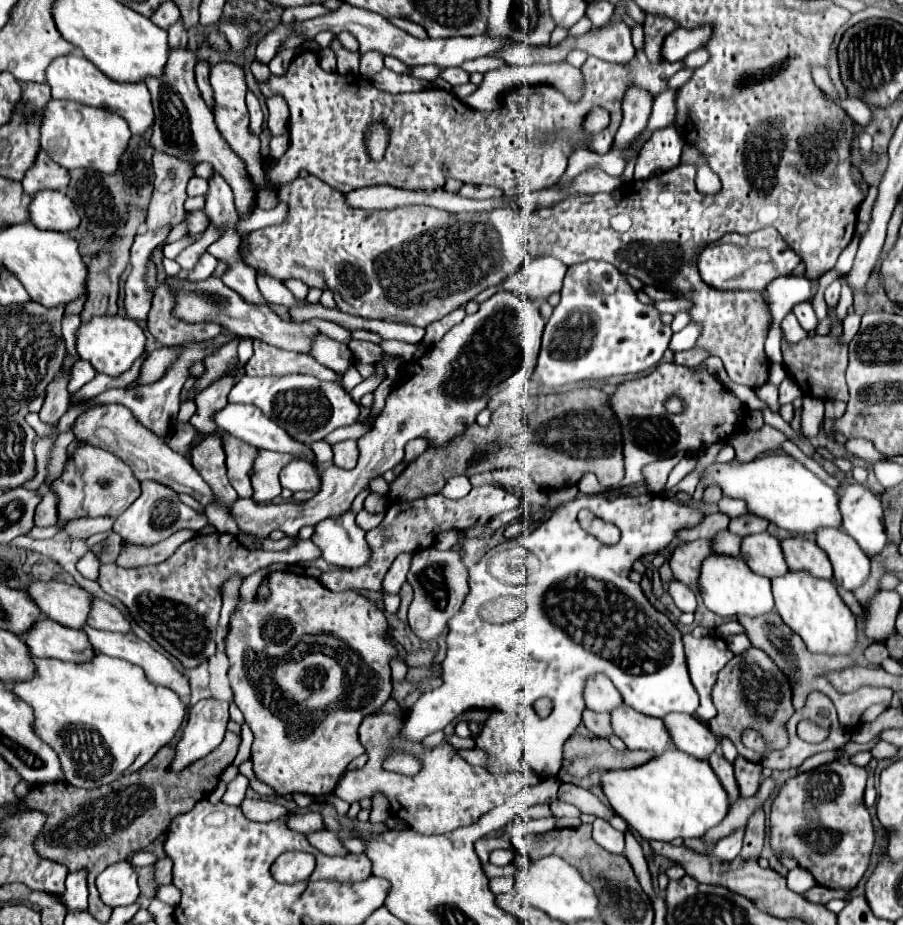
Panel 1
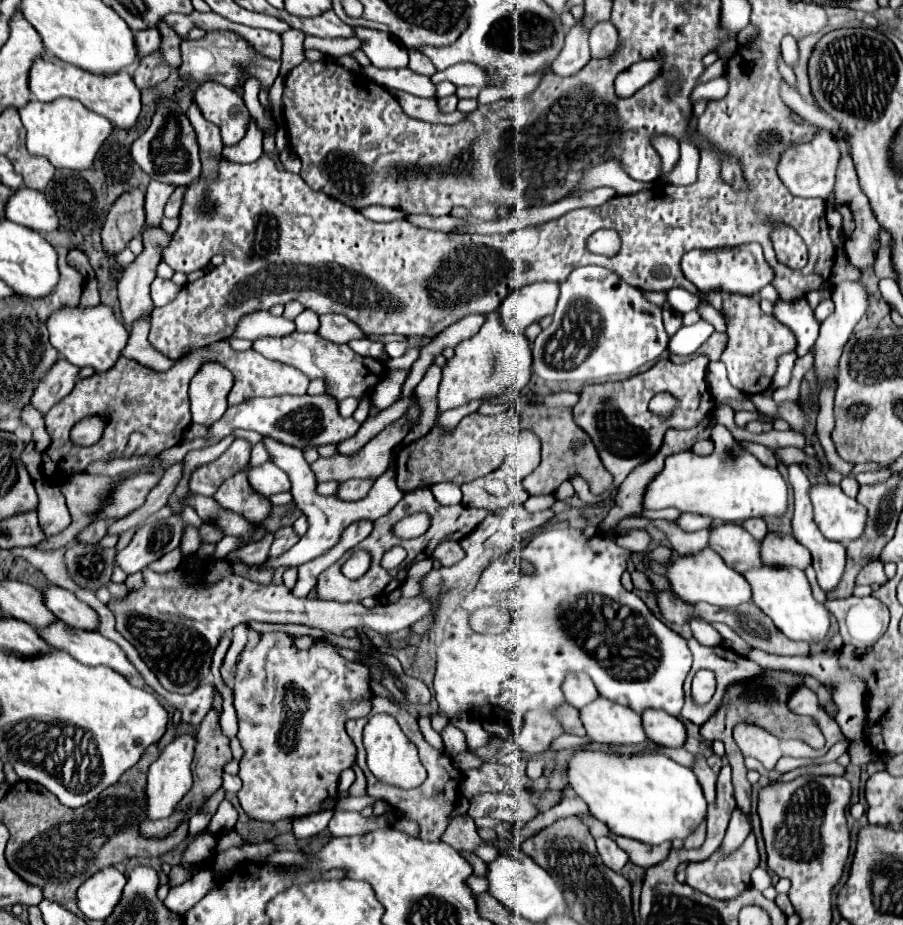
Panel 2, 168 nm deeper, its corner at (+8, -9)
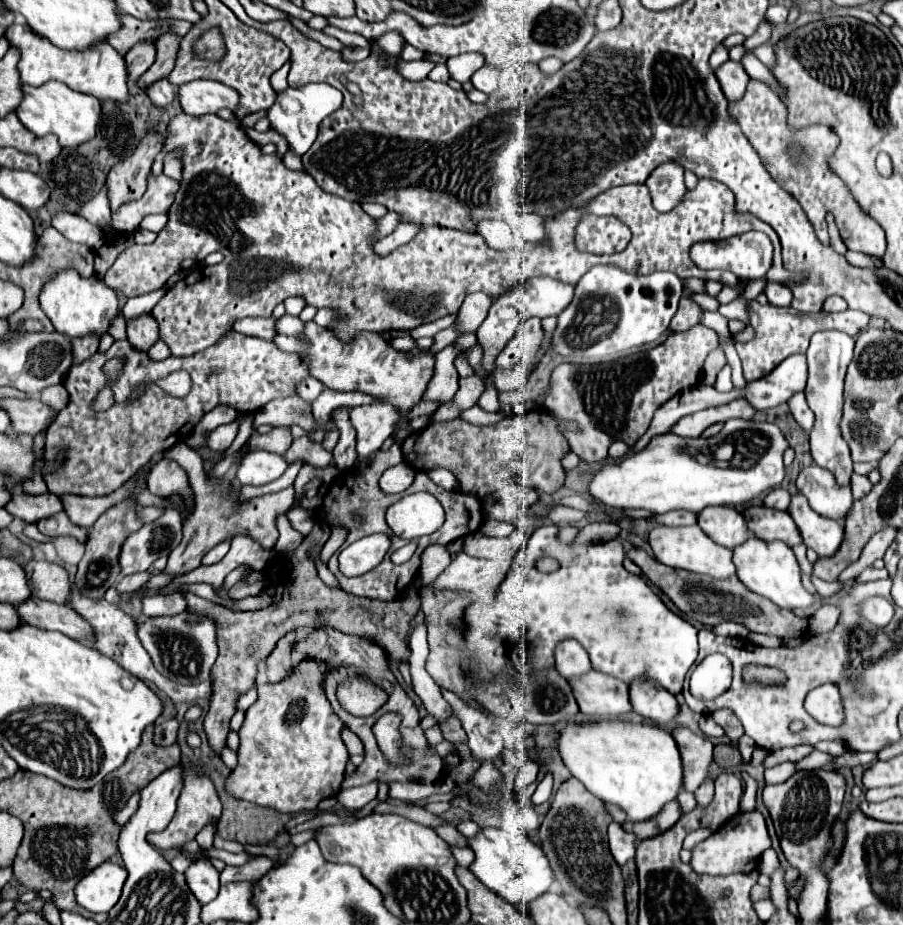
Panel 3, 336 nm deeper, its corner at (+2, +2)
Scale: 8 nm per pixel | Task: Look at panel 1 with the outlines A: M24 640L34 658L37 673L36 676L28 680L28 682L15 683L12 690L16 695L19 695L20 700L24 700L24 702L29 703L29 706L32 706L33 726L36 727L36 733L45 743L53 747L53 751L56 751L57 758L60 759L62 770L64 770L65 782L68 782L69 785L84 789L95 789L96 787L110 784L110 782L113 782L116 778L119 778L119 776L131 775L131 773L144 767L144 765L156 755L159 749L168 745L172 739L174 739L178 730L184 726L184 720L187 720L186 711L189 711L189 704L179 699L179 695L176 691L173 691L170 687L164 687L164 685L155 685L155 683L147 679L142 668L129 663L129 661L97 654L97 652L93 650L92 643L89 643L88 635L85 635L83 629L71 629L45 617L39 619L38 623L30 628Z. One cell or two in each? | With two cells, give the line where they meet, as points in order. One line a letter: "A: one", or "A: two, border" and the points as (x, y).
A: two, border (96, 653), (89, 661), (82, 663), (69, 662), (58, 658), (34, 658)

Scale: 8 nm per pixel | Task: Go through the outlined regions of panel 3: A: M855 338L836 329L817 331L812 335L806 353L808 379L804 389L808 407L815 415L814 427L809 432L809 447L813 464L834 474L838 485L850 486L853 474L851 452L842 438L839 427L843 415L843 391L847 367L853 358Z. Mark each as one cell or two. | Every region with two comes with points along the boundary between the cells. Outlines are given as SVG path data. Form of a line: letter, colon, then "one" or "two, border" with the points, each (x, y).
A: one

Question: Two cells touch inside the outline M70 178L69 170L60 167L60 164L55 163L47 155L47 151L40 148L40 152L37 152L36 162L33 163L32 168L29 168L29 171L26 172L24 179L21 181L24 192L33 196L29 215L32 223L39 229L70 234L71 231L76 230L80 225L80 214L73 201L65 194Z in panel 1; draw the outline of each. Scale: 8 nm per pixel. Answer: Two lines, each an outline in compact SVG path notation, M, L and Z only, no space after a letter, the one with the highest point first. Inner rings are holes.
M40 148L37 152L36 162L26 172L21 184L24 192L34 196L37 191L61 191L66 192L70 180L69 170L60 167L60 164L47 155L47 151Z
M37 191L29 208L30 220L42 230L70 234L81 218L73 201L61 191Z

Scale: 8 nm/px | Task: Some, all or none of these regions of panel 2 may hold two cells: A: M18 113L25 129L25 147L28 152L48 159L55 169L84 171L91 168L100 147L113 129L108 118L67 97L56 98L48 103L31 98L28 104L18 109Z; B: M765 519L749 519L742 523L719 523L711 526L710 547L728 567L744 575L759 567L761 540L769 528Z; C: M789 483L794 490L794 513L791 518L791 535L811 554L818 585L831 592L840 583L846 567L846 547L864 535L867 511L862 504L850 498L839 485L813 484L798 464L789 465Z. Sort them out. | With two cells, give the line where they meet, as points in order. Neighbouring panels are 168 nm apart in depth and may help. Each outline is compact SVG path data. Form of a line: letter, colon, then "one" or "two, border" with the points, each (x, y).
A: one
B: two, border (741, 523), (752, 536), (760, 541)
C: two, border (811, 485), (808, 496), (812, 506), (813, 522), (827, 539), (839, 541), (845, 547)

